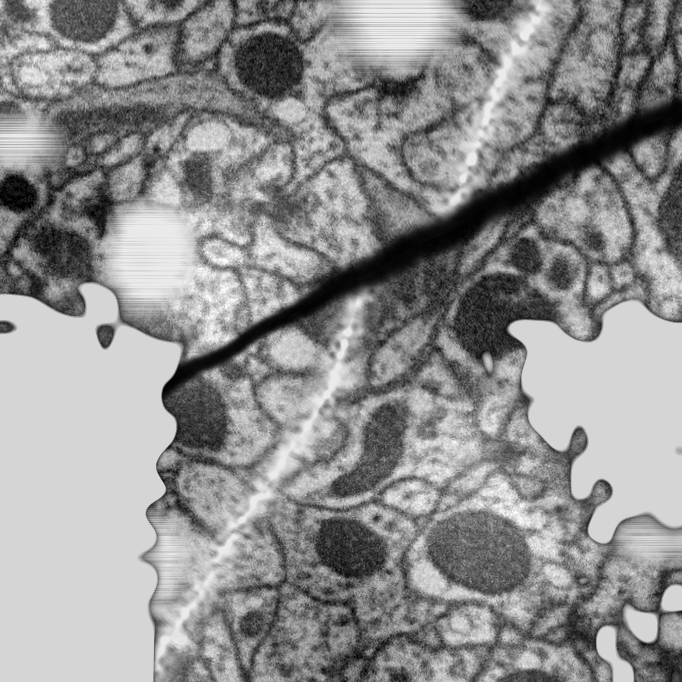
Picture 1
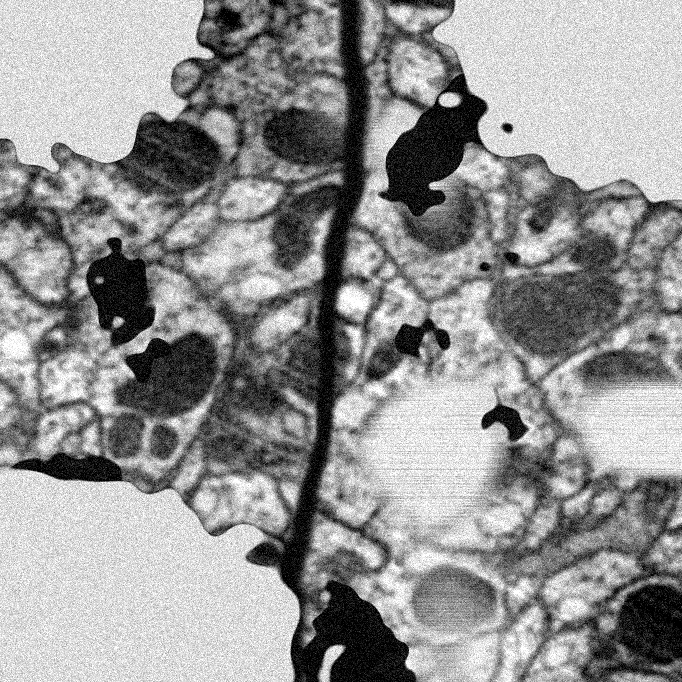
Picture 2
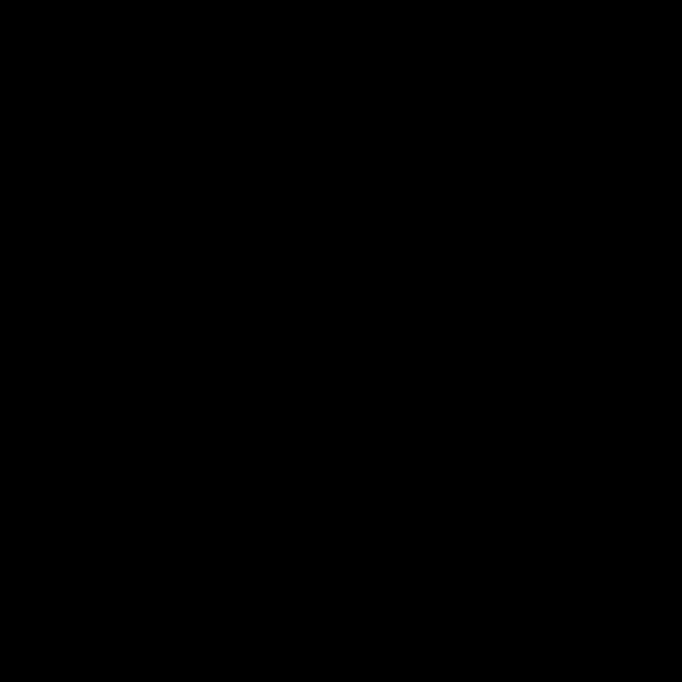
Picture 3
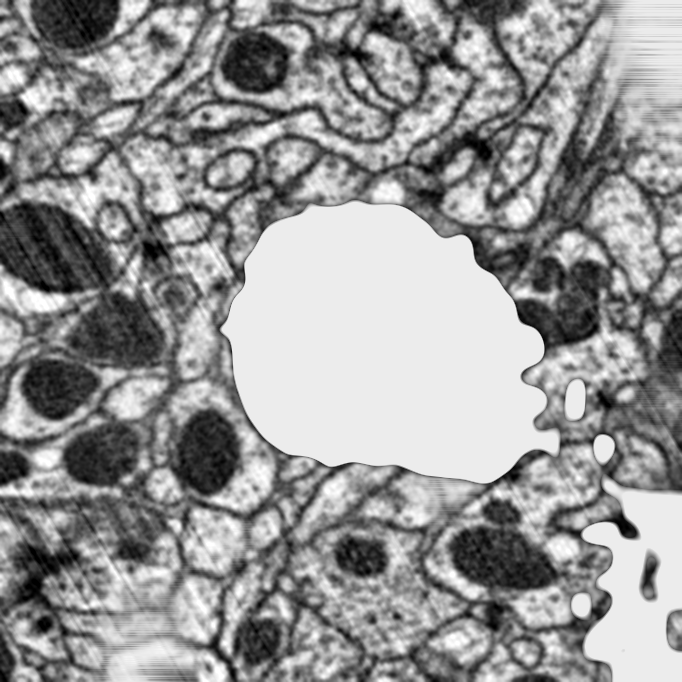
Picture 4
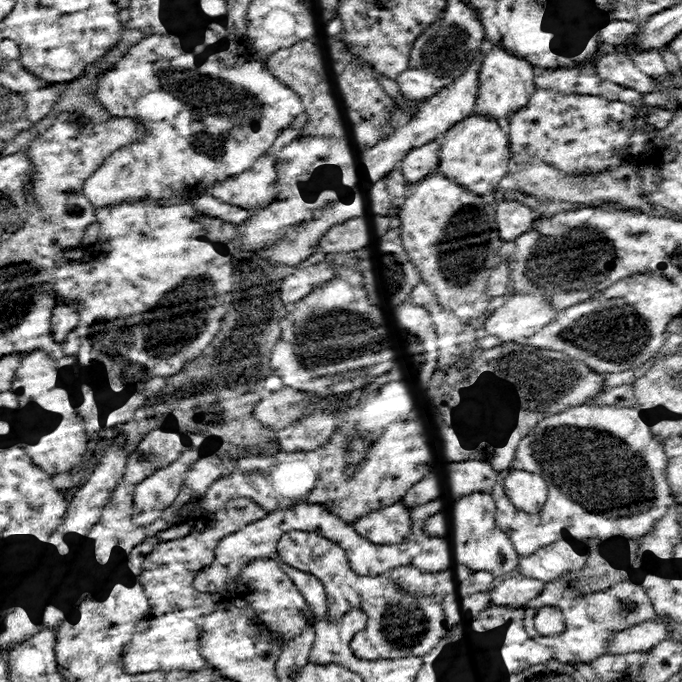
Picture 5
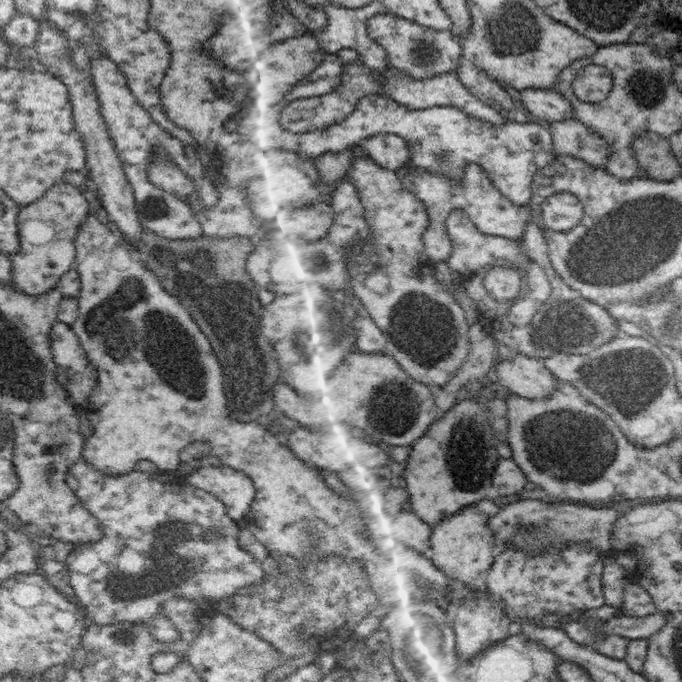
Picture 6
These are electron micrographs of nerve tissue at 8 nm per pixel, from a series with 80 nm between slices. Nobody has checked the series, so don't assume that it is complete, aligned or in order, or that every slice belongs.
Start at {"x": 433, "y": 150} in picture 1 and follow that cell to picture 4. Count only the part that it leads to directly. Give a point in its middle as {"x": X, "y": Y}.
{"x": 496, "y": 89}

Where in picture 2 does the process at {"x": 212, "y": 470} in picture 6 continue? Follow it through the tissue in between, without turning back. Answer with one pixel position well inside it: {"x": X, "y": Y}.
{"x": 196, "y": 223}

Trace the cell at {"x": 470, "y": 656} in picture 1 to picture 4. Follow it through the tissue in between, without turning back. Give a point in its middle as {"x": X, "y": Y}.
{"x": 396, "y": 681}

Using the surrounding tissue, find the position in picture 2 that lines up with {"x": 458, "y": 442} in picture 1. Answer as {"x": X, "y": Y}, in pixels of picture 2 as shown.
{"x": 206, "y": 259}

